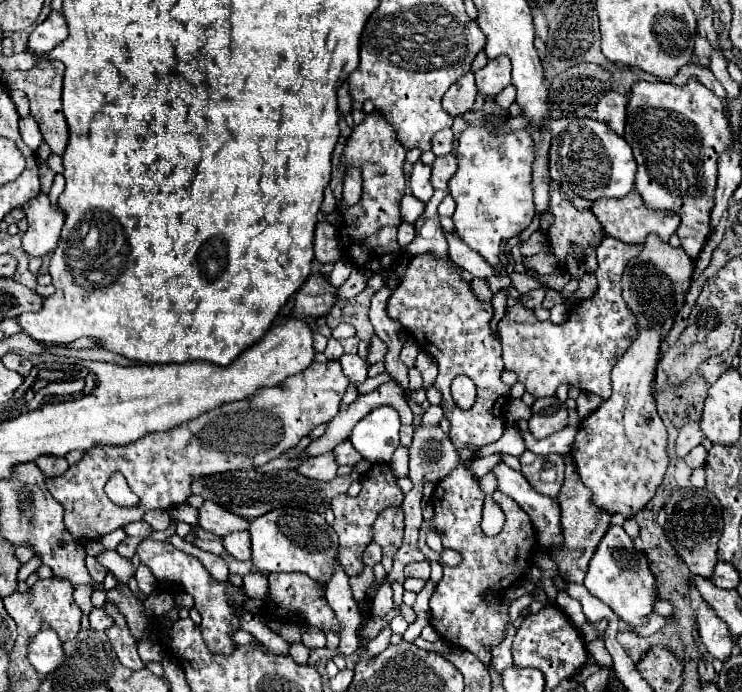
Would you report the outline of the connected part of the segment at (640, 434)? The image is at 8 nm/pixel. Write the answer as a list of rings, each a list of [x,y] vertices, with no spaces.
[[[655,332],[637,334],[633,344],[613,366],[613,394],[579,424],[571,446],[577,474],[591,490],[591,502],[609,514],[621,514],[625,520],[635,518],[653,498],[669,464],[667,430],[659,420],[651,394],[661,342],[663,336]]]

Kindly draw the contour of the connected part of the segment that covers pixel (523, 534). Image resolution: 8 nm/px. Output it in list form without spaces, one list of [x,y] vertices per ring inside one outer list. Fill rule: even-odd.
[[[455,468],[447,478],[443,478],[435,492],[433,492],[433,506],[435,506],[435,518],[433,522],[423,522],[419,530],[419,550],[425,552],[427,560],[439,562],[437,552],[433,552],[425,538],[431,530],[437,530],[441,534],[441,542],[445,548],[457,550],[463,558],[461,566],[447,568],[441,578],[441,582],[435,586],[435,592],[429,600],[431,608],[431,626],[439,632],[439,636],[463,650],[473,652],[479,660],[485,660],[485,666],[491,664],[491,650],[493,646],[501,644],[503,632],[507,626],[507,608],[509,602],[503,600],[501,608],[489,608],[481,602],[483,592],[477,592],[477,586],[489,578],[489,590],[493,594],[503,594],[509,586],[519,582],[525,574],[525,570],[531,564],[531,550],[535,548],[535,536],[533,536],[533,524],[529,524],[529,516],[523,512],[523,508],[517,508],[509,496],[501,496],[501,492],[495,490],[493,500],[503,508],[505,512],[505,528],[501,534],[489,538],[481,530],[481,510],[483,510],[483,492],[479,490],[477,478],[465,470]]]

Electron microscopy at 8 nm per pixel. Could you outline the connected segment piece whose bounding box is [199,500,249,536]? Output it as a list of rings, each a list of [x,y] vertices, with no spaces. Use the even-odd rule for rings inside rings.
[[[205,500],[203,506],[199,508],[199,526],[217,536],[225,536],[227,532],[233,532],[233,530],[245,530],[249,526],[249,522],[241,520],[239,516],[225,512],[225,508]]]

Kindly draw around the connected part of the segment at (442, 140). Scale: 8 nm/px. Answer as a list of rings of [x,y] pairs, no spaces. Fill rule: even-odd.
[[[451,128],[441,130],[439,136],[433,140],[433,154],[435,156],[447,156],[453,150],[453,132]]]

